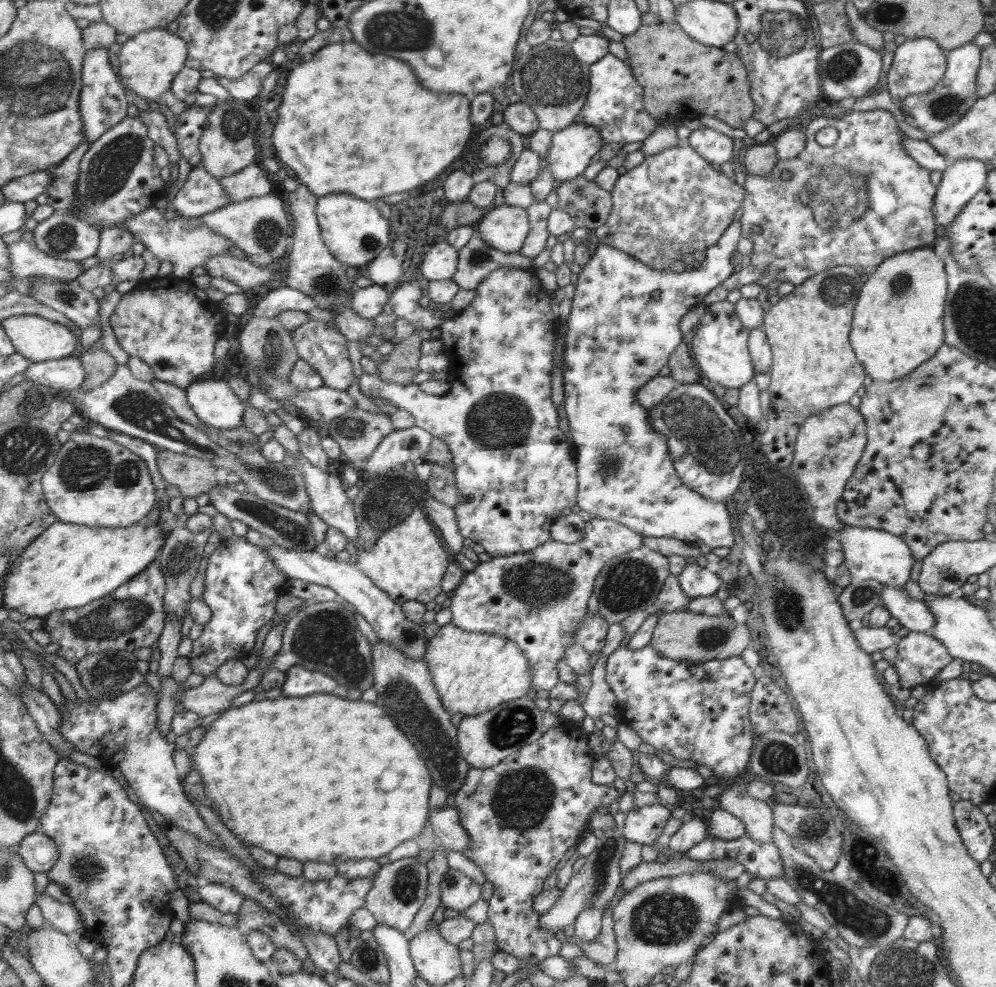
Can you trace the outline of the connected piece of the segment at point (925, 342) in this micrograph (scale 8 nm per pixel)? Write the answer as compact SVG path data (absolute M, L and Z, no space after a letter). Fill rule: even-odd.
M932 247L896 253L884 259L875 268L875 272L866 280L856 300L849 332L852 349L872 380L892 382L901 379L936 354L936 351L945 343L943 316L947 294L945 264L940 257L936 256Z

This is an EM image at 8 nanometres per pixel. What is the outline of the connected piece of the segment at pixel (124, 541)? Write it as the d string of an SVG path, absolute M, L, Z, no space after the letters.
M160 521L150 526L134 523L127 527L85 527L81 524L55 522L40 533L10 564L10 572L4 577L2 607L18 610L22 617L49 616L52 611L63 611L83 607L92 601L102 599L114 592L116 588L127 583L140 572L148 568L148 564L157 558L166 542L166 531Z

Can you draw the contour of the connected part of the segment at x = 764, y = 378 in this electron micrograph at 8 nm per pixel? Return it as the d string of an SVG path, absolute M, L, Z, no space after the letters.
M761 327L751 329L747 345L754 365L753 380L761 392L769 388L773 360L766 331Z

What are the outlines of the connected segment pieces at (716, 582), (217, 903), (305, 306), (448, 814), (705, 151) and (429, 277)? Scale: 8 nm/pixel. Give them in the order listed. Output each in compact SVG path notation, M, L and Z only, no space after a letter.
M688 563L677 577L682 591L691 598L712 596L722 584L718 574L697 563Z
M201 882L198 888L200 901L226 914L237 914L243 904L243 896L224 884Z
M279 286L279 288L273 288L264 298L260 298L258 304L250 310L250 315L274 318L282 311L308 312L314 306L316 306L316 303L308 294L294 288Z
M442 806L442 810L430 810L428 824L448 850L463 854L464 850L472 848L472 837L460 823L456 808Z
M705 126L691 131L686 143L696 150L711 165L722 165L731 160L734 155L734 140L724 133L720 133Z
M446 240L431 246L421 262L424 282L452 279L457 272L458 251Z

